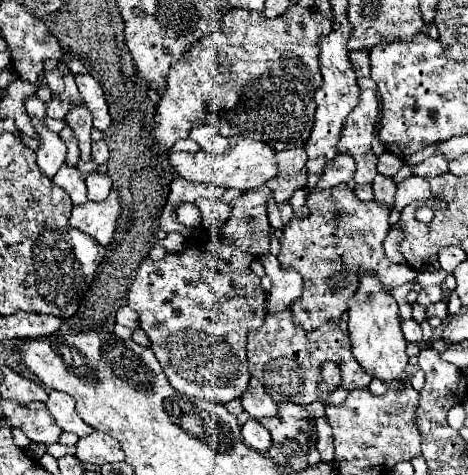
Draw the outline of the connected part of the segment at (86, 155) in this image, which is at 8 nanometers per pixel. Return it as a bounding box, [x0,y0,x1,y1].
[67,106,91,162]

